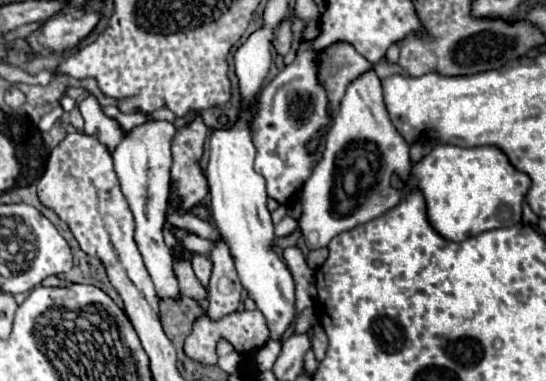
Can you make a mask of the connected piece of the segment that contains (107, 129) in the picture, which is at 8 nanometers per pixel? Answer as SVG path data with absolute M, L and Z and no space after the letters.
M89 94L87 98L83 98L79 102L79 110L81 116L85 120L85 134L97 136L103 144L109 146L109 150L115 150L117 142L121 142L121 130L123 126L119 126L119 122L115 118L109 118L103 112L103 106L99 104L99 100Z

